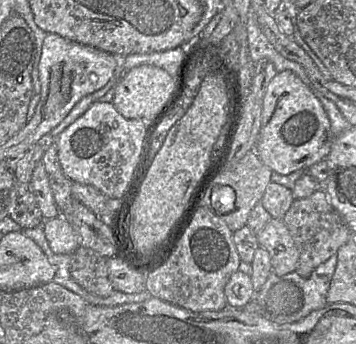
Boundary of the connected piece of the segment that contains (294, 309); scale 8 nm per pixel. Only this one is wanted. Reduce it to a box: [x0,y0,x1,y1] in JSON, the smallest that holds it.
[254,255,337,324]

